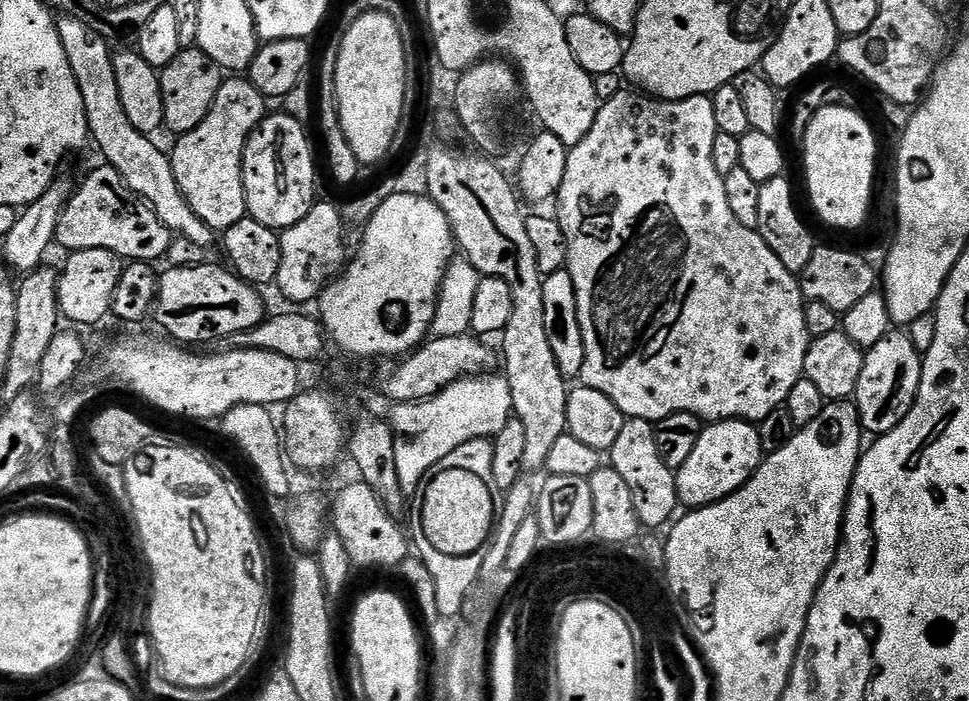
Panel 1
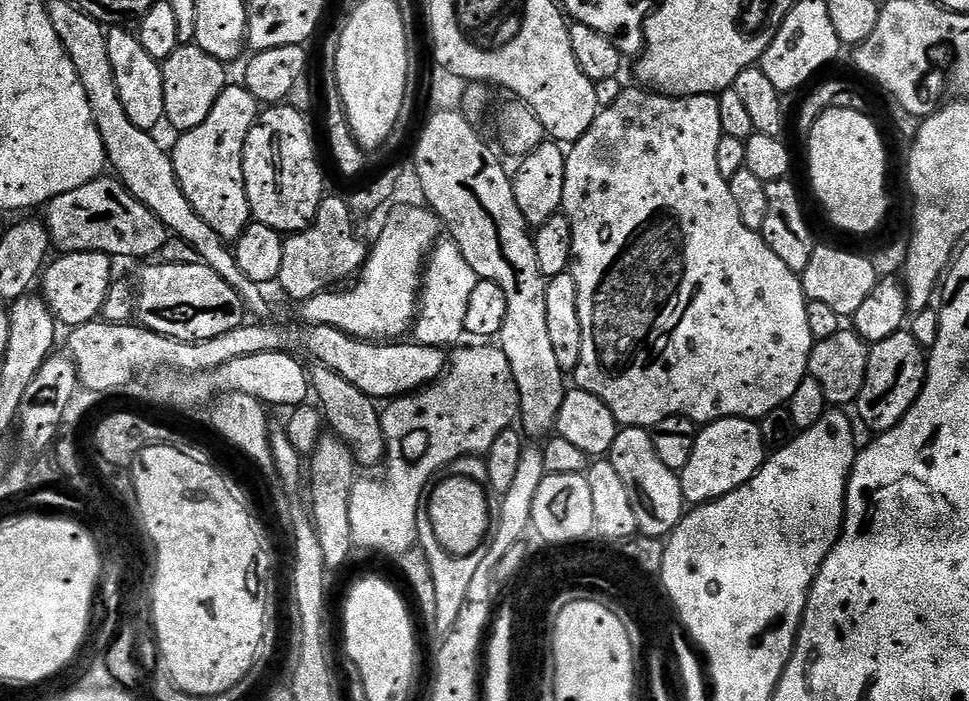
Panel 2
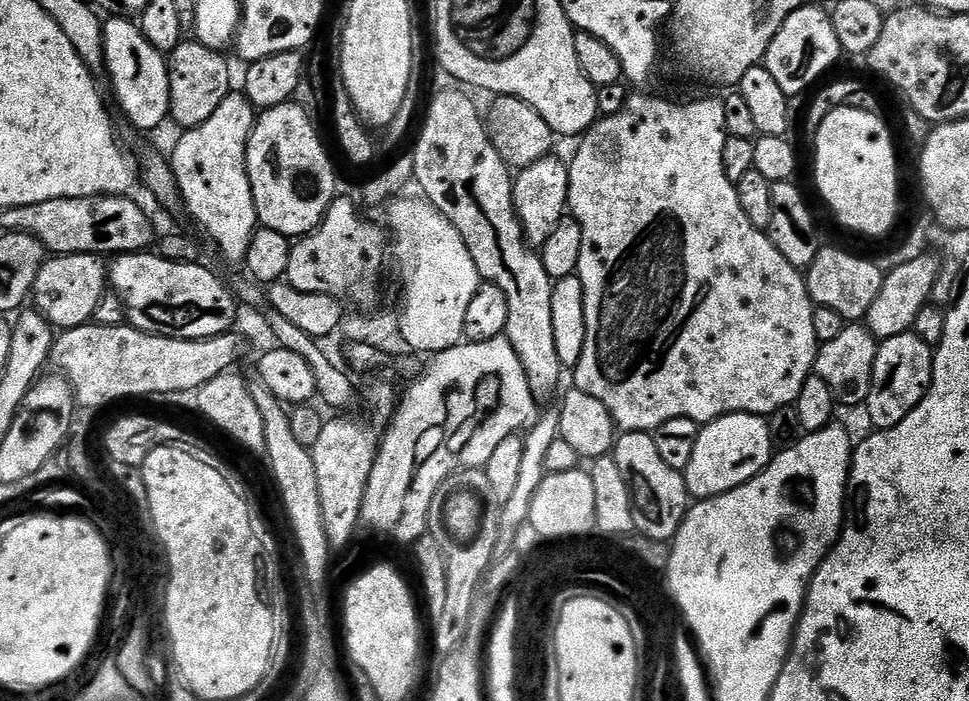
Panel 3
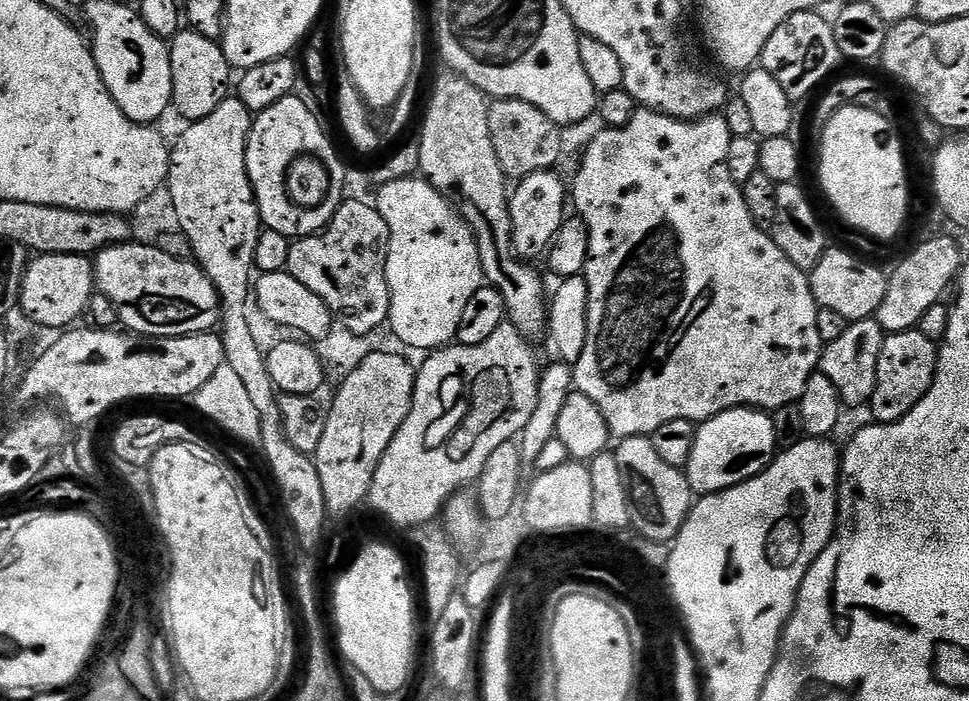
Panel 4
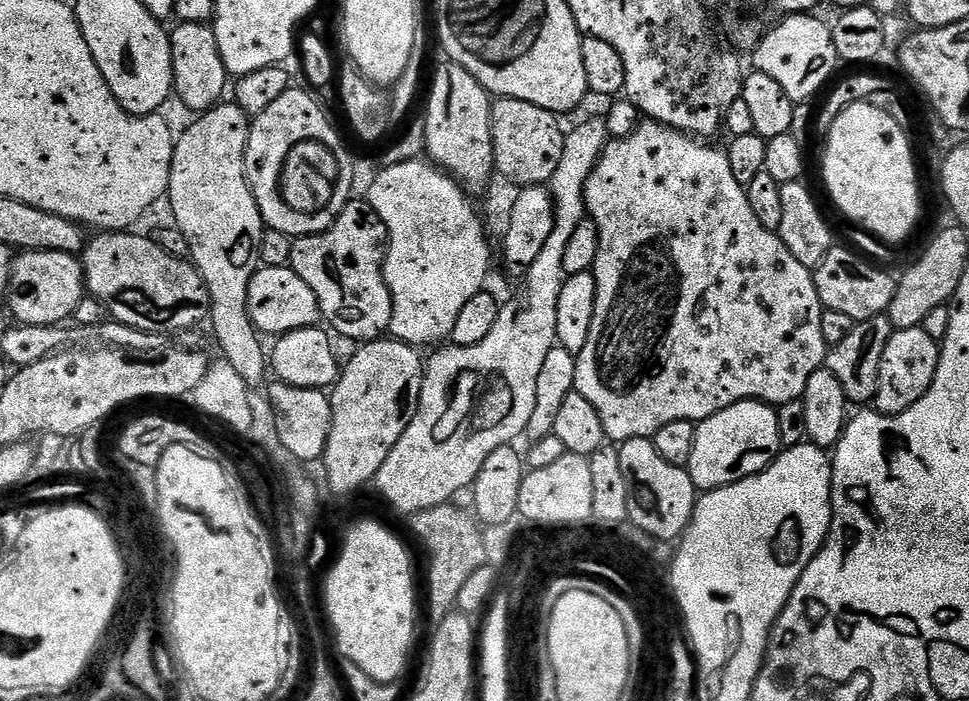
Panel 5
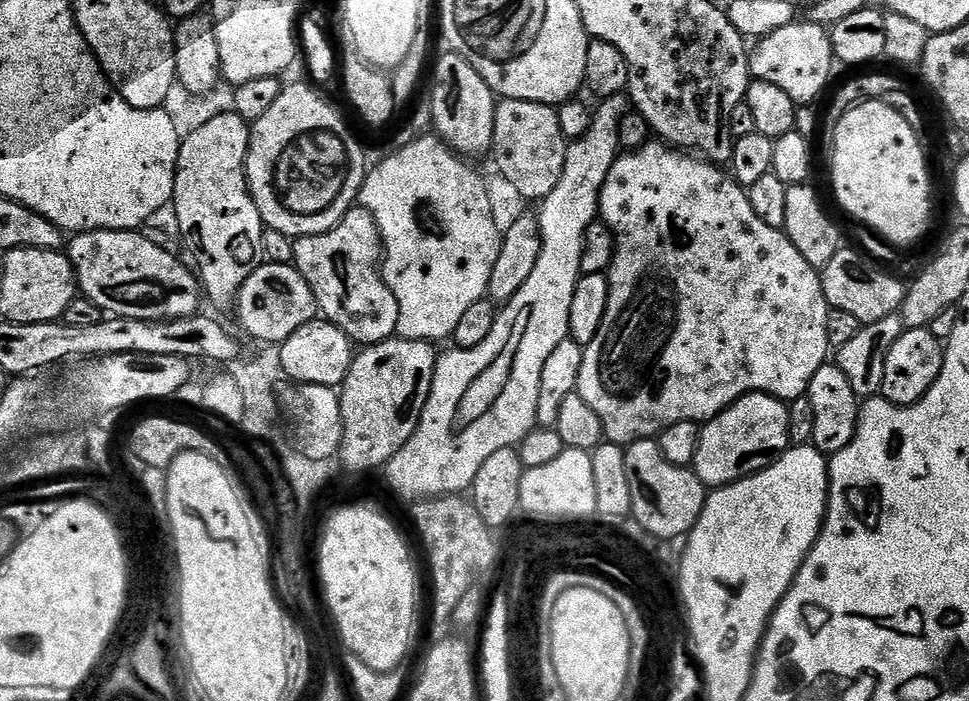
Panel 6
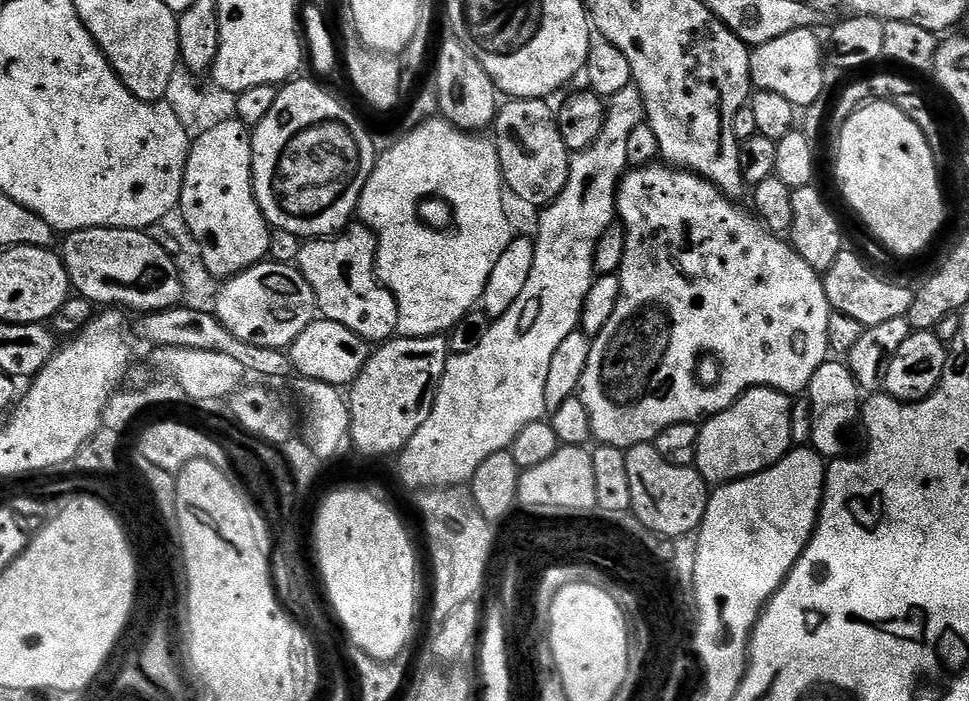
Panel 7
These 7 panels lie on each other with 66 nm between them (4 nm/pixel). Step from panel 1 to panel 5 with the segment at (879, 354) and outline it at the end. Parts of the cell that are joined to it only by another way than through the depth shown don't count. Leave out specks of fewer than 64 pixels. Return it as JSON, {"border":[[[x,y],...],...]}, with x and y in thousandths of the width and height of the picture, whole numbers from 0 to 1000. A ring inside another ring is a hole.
{"border":[[[950,465],[947,468],[926,468],[918,488],[914,488],[914,501],[910,505],[910,522],[906,528],[906,556],[902,572],[903,586],[912,593],[926,593],[943,573],[947,573],[960,556],[964,534],[968,528],[971,492]]]}

